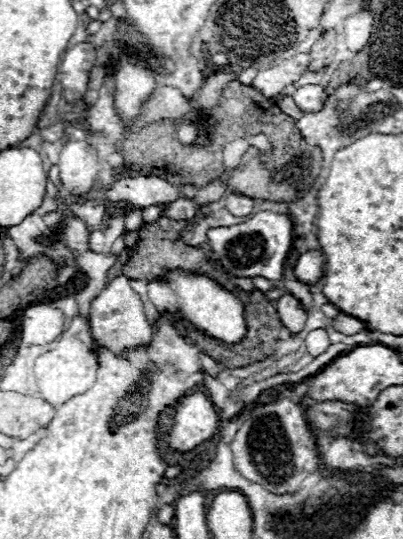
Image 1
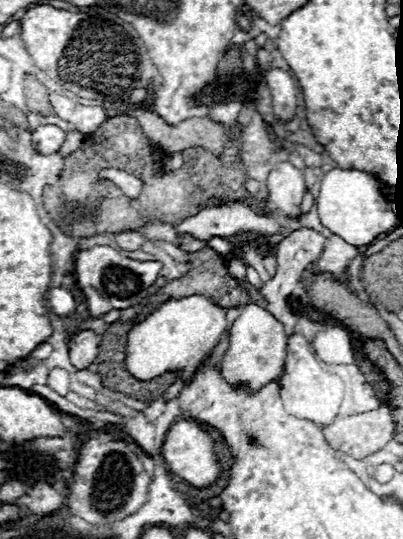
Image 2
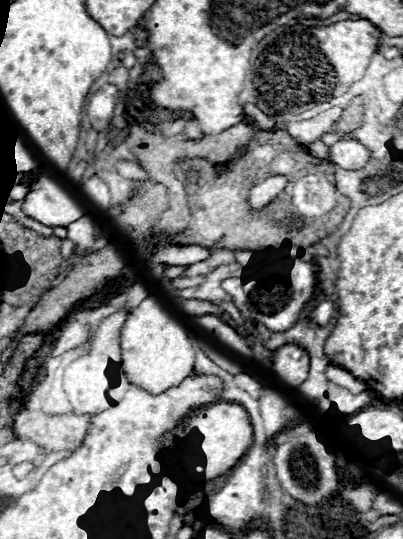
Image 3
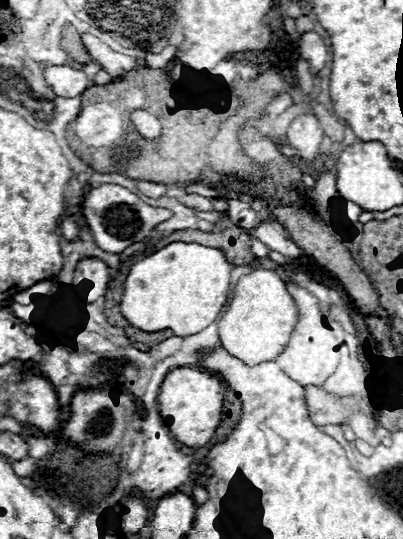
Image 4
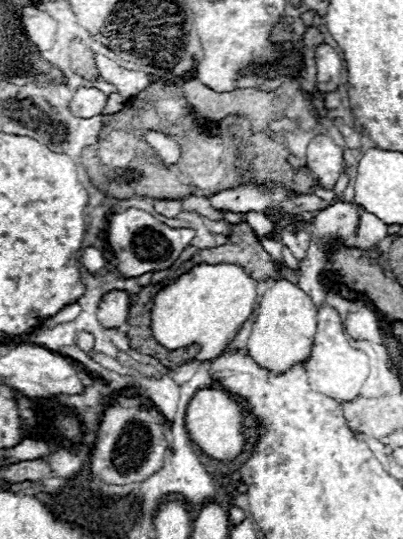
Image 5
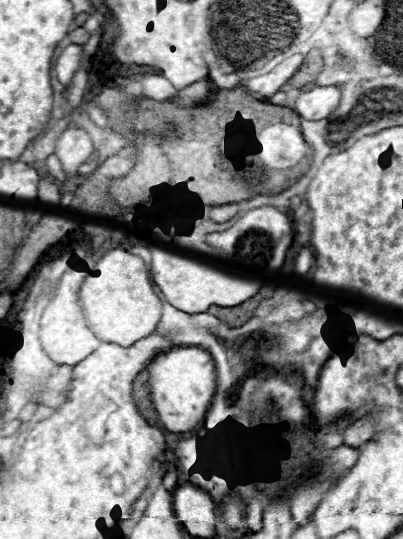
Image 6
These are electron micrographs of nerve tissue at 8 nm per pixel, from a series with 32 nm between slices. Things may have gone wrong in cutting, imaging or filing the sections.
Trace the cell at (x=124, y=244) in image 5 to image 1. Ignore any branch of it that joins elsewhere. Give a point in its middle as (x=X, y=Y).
(x=257, y=248)

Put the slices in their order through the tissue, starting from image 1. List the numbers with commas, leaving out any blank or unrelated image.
1, 2, 5, 3, 4, 6

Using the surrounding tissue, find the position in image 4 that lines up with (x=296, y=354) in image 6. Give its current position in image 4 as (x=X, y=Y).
(x=82, y=376)

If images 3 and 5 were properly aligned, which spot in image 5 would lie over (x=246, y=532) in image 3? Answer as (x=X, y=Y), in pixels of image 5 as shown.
(x=182, y=514)

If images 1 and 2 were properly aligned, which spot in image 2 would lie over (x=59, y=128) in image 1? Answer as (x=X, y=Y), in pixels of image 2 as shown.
(x=302, y=151)

